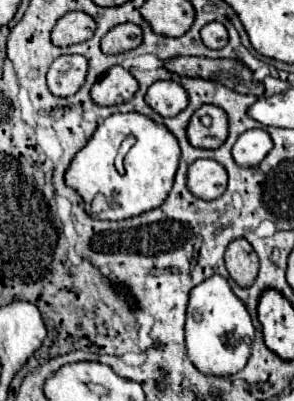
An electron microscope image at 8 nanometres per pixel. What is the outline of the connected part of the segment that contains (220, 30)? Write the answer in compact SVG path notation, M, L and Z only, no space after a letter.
M209 22L201 30L201 38L203 38L205 46L209 46L209 48L225 48L229 34L227 34L227 28L221 22Z

